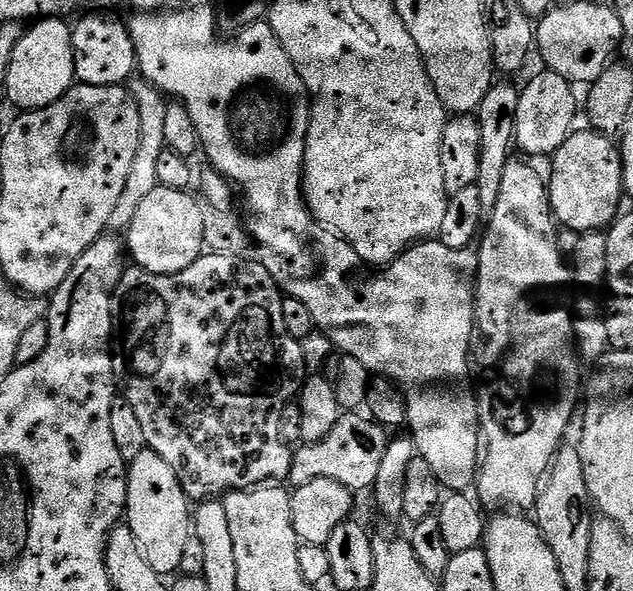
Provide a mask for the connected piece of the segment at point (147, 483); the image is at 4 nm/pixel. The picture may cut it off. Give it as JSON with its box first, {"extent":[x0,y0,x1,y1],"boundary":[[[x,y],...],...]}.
{"extent":[126,448,190,575],"boundary":[[[145,448],[138,459],[128,465],[128,508],[126,510],[126,523],[130,531],[134,531],[134,539],[150,567],[161,575],[175,574],[182,563],[182,555],[186,552],[186,539],[190,536],[190,502],[188,496],[182,491],[178,483],[178,475],[150,448]]]}

